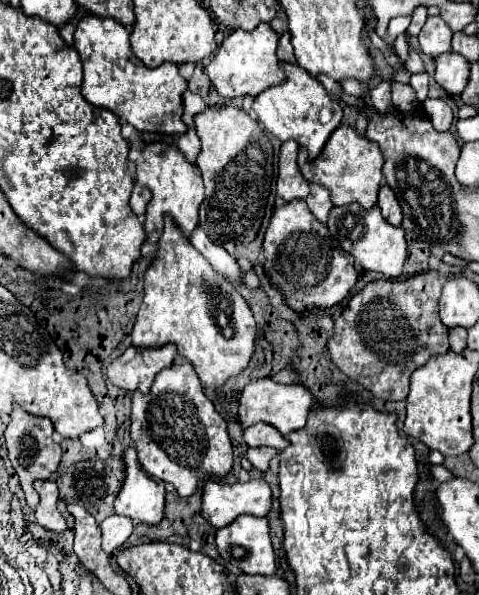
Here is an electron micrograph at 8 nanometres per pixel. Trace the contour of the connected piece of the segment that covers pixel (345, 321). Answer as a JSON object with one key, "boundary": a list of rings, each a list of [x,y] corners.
{"boundary":[[[421,271],[403,281],[379,279],[367,283],[333,321],[335,335],[327,339],[331,361],[375,397],[385,401],[405,399],[409,375],[425,365],[431,355],[449,351],[447,327],[439,319],[441,285],[437,271]]]}

